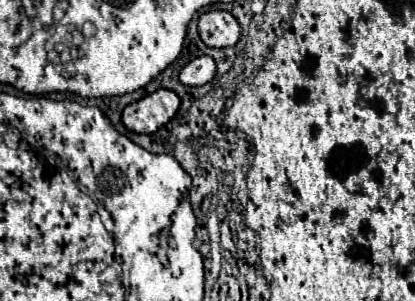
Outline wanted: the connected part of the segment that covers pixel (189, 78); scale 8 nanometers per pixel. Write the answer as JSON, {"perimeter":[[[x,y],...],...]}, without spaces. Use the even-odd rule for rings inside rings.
{"perimeter":[[[200,56],[188,62],[180,72],[180,82],[186,86],[204,86],[216,74],[216,62],[210,56]]]}

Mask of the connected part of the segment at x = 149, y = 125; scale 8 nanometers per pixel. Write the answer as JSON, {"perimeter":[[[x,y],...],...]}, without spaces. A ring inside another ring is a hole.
{"perimeter":[[[156,90],[142,100],[130,104],[122,112],[122,122],[128,130],[138,134],[152,134],[156,128],[168,124],[180,108],[180,98],[172,90]]]}

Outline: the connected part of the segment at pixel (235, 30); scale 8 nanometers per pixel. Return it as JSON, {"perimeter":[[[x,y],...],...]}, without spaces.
{"perimeter":[[[212,10],[200,16],[198,34],[206,46],[212,48],[234,46],[240,38],[240,24],[230,12]]]}

